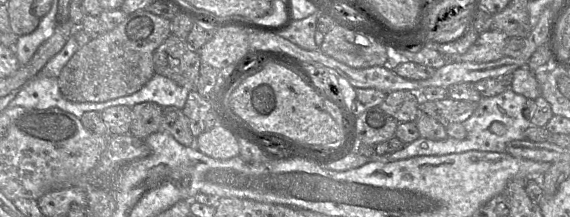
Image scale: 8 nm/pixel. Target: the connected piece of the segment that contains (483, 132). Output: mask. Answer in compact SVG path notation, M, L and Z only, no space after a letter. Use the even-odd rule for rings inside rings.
M511 87L492 97L482 97L478 102L474 113L462 124L466 129L467 136L463 140L448 137L444 140L433 140L432 149L451 148L457 151L486 151L486 152L505 152L508 143L515 140L525 139L525 130L531 126L529 120L523 116L523 109L527 98L521 94L515 93ZM493 122L500 122L505 126L505 132L502 135L496 135L491 132L490 126Z

